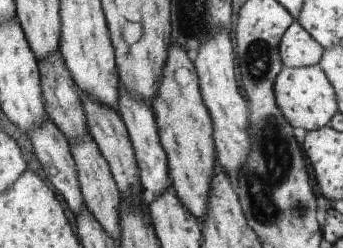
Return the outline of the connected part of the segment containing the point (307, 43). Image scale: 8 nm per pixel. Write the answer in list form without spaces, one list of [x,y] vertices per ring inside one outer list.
[[[295,19],[281,38],[279,52],[283,66],[308,67],[321,61],[324,48]]]

